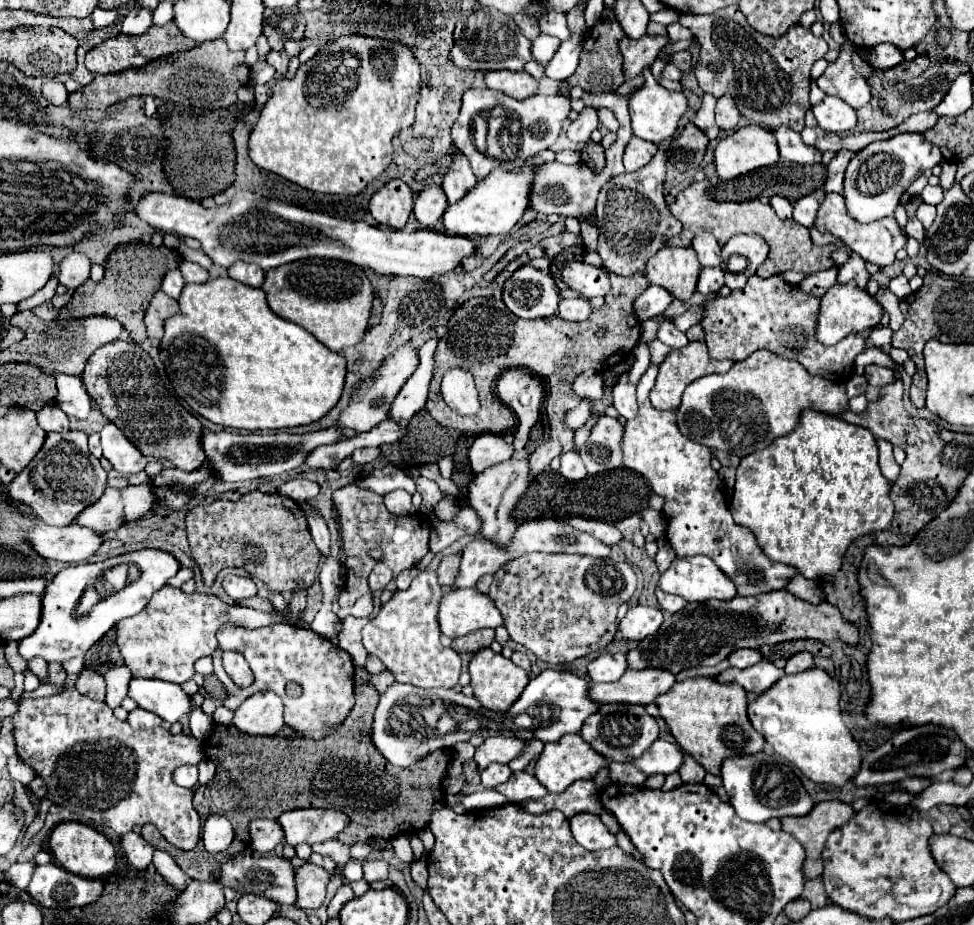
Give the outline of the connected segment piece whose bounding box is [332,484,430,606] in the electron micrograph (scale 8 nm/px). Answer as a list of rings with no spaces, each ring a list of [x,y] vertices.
[[[350,484],[350,486],[344,486],[340,490],[336,490],[332,494],[332,502],[334,502],[334,508],[338,512],[338,526],[340,526],[340,552],[342,552],[342,566],[346,568],[346,584],[344,584],[344,590],[338,594],[338,604],[340,606],[352,606],[360,596],[368,594],[370,588],[368,588],[368,574],[370,570],[374,568],[376,562],[384,562],[386,566],[392,568],[394,576],[398,576],[400,572],[408,570],[408,568],[414,568],[426,554],[428,554],[428,536],[430,536],[430,518],[424,516],[424,514],[408,514],[408,516],[392,516],[384,502],[382,502],[382,496],[372,492],[372,490],[366,490],[366,488],[360,488],[356,484]]]

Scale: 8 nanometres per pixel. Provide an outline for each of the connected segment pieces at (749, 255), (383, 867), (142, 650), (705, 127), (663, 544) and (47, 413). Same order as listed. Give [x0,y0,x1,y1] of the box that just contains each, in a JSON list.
[[722,234,768,290],[363,860,388,882],[116,586,290,684],[692,94,720,140],[656,538,674,572],[38,404,70,432]]

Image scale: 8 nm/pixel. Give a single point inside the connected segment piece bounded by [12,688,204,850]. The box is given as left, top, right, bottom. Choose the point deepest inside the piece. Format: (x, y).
(95, 765)

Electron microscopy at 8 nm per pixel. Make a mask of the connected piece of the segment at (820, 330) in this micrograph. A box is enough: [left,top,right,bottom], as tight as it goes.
[816,282,882,346]

